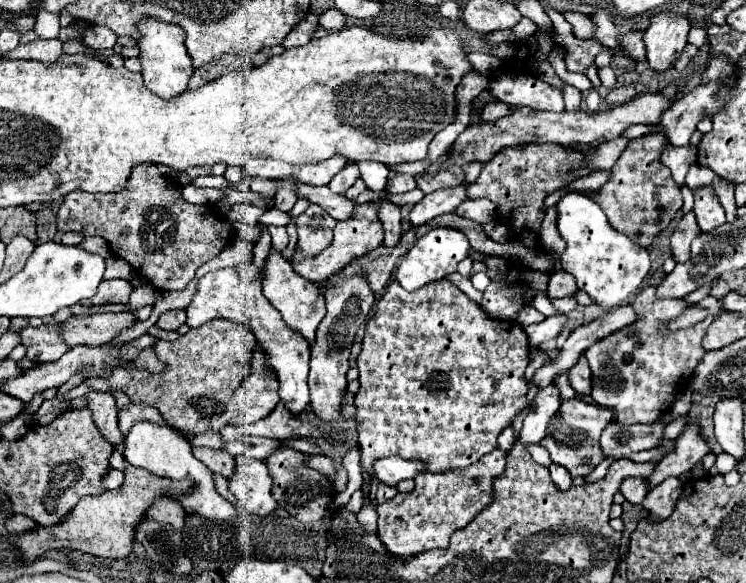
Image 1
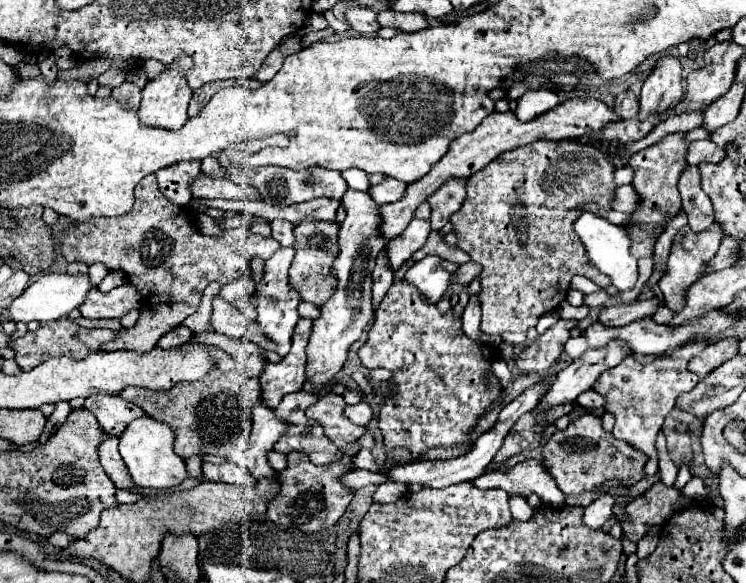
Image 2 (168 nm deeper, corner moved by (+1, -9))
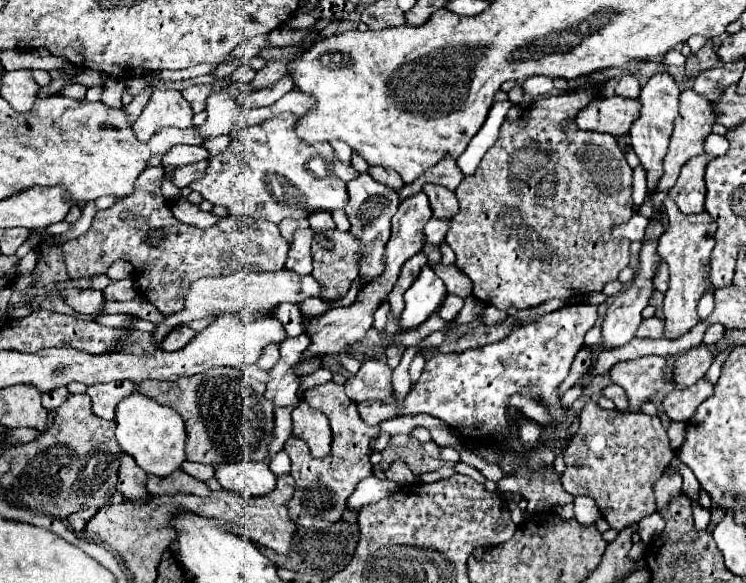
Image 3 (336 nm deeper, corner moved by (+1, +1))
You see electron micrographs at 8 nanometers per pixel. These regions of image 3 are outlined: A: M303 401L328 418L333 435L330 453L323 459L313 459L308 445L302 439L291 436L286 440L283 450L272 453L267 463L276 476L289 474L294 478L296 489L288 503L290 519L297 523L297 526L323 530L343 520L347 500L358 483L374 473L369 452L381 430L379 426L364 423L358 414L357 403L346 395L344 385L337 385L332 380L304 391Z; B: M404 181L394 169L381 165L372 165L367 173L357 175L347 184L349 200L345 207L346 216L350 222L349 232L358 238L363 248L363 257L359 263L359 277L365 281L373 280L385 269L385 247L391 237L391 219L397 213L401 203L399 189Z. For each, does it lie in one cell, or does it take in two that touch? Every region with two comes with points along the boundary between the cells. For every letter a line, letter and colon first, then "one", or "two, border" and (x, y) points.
A: two, border (282, 450), (289, 456), (289, 473)
B: two, border (367, 173), (376, 180), (398, 190)

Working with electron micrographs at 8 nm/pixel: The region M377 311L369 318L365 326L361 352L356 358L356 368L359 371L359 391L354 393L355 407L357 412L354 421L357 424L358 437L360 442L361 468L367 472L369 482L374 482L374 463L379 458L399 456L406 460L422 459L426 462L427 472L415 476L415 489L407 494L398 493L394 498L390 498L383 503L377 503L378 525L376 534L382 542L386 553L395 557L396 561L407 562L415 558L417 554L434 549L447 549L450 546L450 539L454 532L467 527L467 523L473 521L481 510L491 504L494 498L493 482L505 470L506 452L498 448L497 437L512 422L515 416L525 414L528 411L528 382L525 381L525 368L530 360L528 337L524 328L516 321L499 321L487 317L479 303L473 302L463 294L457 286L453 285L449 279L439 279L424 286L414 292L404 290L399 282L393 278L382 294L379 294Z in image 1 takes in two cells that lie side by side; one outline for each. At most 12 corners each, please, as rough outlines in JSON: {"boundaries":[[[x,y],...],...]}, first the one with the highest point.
{"boundaries":[[[393,278],[356,358],[361,468],[477,463],[528,411],[528,337]],[[496,447],[477,463],[415,476],[377,503],[376,534],[407,562],[447,549],[494,498]]]}

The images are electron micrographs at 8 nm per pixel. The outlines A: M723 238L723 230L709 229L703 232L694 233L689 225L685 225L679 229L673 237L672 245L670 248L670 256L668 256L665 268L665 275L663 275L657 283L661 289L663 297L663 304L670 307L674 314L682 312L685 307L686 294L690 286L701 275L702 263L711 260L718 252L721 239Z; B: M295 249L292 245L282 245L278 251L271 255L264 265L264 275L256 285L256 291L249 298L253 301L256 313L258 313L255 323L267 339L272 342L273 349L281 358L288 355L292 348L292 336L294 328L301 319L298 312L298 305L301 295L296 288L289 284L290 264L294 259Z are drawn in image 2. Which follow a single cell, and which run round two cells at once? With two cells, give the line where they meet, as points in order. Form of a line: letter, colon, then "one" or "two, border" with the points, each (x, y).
A: one
B: one

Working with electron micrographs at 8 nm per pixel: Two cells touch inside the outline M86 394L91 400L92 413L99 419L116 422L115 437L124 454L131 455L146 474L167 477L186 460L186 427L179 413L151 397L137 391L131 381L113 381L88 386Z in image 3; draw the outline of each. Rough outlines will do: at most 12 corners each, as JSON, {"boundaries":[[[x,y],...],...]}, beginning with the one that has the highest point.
{"boundaries":[[[122,380],[88,386],[92,413],[113,420],[118,403],[135,390]],[[135,390],[115,411],[115,437],[146,474],[186,460],[179,413]]]}

